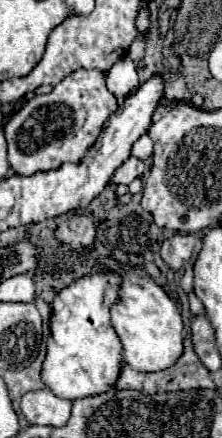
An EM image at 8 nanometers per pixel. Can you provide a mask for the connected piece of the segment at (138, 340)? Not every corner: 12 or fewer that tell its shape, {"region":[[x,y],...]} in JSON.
{"region":[[140,269],[122,271],[112,325],[140,373],[172,367],[184,325]]}

